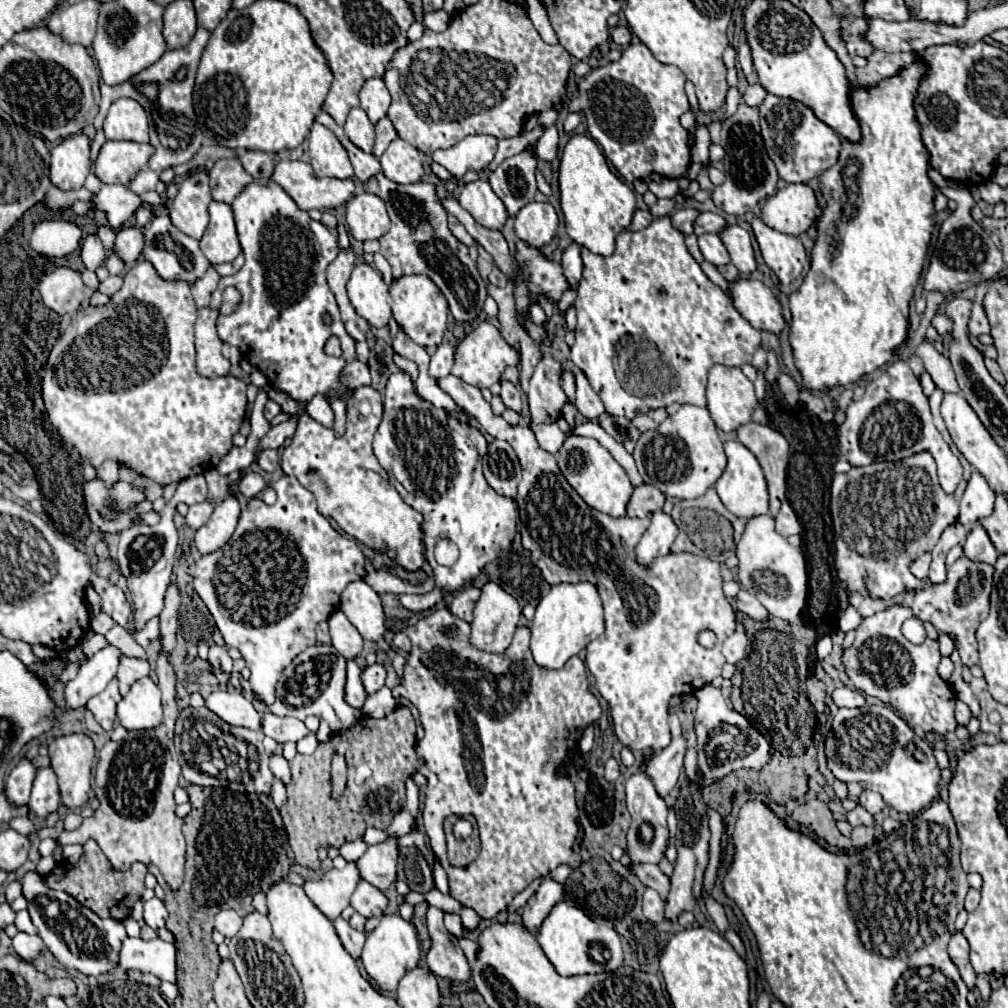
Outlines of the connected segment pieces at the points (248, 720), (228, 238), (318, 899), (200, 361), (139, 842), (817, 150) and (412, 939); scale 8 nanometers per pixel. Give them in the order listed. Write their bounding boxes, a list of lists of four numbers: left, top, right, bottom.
[[205,690,261,732],[199,202,239,264],[305,862,361,920],[195,308,229,378],[57,584,185,890],[759,94,841,182],[361,914,419,992]]

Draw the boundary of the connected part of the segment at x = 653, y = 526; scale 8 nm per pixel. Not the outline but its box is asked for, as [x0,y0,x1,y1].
[635,512,677,566]

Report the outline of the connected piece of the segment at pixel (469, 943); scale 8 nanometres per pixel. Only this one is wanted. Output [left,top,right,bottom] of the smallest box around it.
[459,938,477,962]

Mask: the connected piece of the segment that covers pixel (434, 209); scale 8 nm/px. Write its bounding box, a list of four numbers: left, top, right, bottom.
[365,172,487,324]

